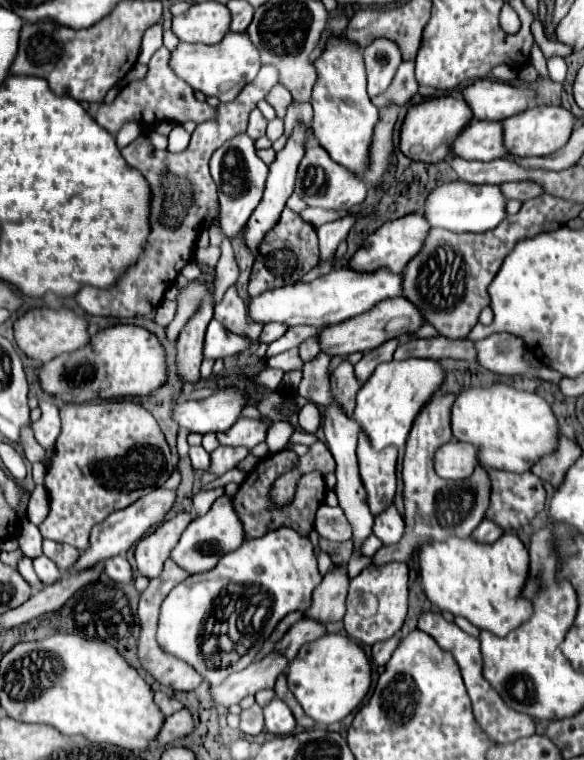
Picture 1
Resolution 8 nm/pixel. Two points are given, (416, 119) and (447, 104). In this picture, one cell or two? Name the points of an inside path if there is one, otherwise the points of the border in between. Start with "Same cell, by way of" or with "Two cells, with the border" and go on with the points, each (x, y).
Same cell, by way of (433, 112)

